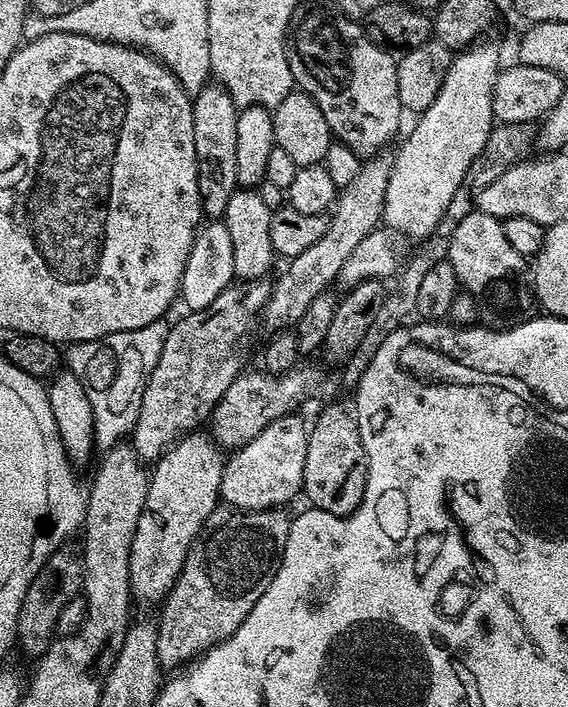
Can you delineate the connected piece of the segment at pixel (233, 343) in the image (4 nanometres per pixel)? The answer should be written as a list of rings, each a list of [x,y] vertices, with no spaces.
[[[267,279],[233,282],[210,306],[197,312],[188,312],[164,336],[164,349],[160,357],[154,360],[144,381],[144,393],[140,409],[136,415],[136,425],[130,433],[130,443],[141,461],[155,462],[163,456],[167,448],[171,448],[181,436],[200,426],[200,423],[211,417],[218,406],[222,394],[230,387],[230,382],[242,371],[240,351],[244,348],[244,339],[248,331],[258,324],[258,317],[263,313],[264,303],[270,295],[270,284]]]

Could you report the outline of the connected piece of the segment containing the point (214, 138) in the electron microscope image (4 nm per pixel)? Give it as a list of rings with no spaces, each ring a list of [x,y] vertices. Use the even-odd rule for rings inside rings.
[[[215,82],[205,84],[201,92],[195,93],[192,100],[194,114],[194,154],[198,170],[198,194],[200,210],[205,217],[223,217],[226,202],[238,191],[238,165],[236,148],[238,143],[238,109],[225,88]]]

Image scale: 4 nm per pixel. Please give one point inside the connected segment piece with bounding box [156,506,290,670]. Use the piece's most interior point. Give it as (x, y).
(235, 555)

